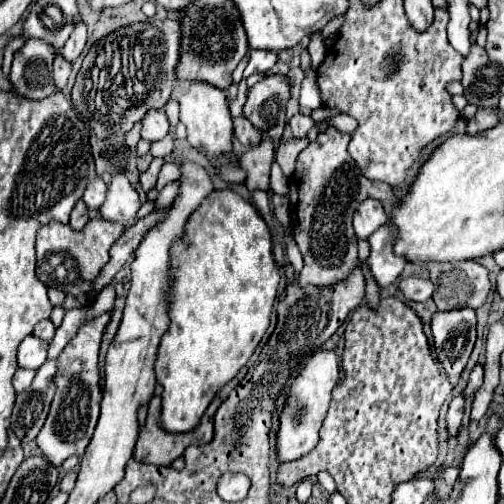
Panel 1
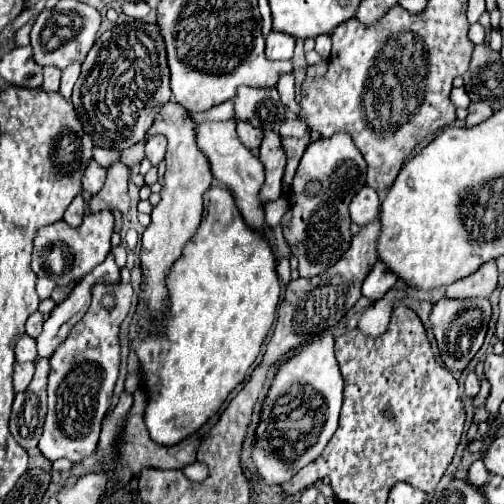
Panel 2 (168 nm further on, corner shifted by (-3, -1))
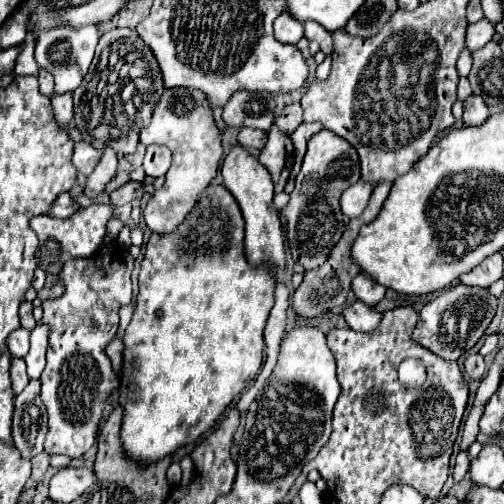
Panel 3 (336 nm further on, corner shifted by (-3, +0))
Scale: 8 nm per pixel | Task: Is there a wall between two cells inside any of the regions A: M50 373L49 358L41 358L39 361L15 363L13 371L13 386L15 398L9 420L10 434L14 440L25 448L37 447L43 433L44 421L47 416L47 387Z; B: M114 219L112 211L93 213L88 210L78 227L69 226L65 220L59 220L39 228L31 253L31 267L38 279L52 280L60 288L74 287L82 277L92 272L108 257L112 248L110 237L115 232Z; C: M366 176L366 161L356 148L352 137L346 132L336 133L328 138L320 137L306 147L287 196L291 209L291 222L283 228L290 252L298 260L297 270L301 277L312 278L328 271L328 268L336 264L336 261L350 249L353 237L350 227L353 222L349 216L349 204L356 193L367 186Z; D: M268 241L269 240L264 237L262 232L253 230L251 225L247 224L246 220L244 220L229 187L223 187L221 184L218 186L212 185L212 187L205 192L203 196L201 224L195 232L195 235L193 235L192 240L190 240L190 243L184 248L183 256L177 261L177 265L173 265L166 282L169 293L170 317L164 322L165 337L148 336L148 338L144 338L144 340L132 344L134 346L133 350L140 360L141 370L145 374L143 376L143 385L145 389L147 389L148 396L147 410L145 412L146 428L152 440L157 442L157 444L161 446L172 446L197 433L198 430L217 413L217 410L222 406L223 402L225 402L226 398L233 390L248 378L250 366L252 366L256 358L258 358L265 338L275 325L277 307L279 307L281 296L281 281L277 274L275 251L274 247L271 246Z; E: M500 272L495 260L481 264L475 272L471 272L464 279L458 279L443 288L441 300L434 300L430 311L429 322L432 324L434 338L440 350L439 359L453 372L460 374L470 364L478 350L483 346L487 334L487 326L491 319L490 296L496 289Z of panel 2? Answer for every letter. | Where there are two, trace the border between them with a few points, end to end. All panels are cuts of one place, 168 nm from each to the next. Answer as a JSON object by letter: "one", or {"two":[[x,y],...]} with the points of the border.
{"A":{"two":[[35,363],[33,376],[28,385],[15,393]]},"B":"one","C":"one","D":"one","E":{"two":[[443,295],[452,299],[470,297],[486,297],[488,299]]}}

